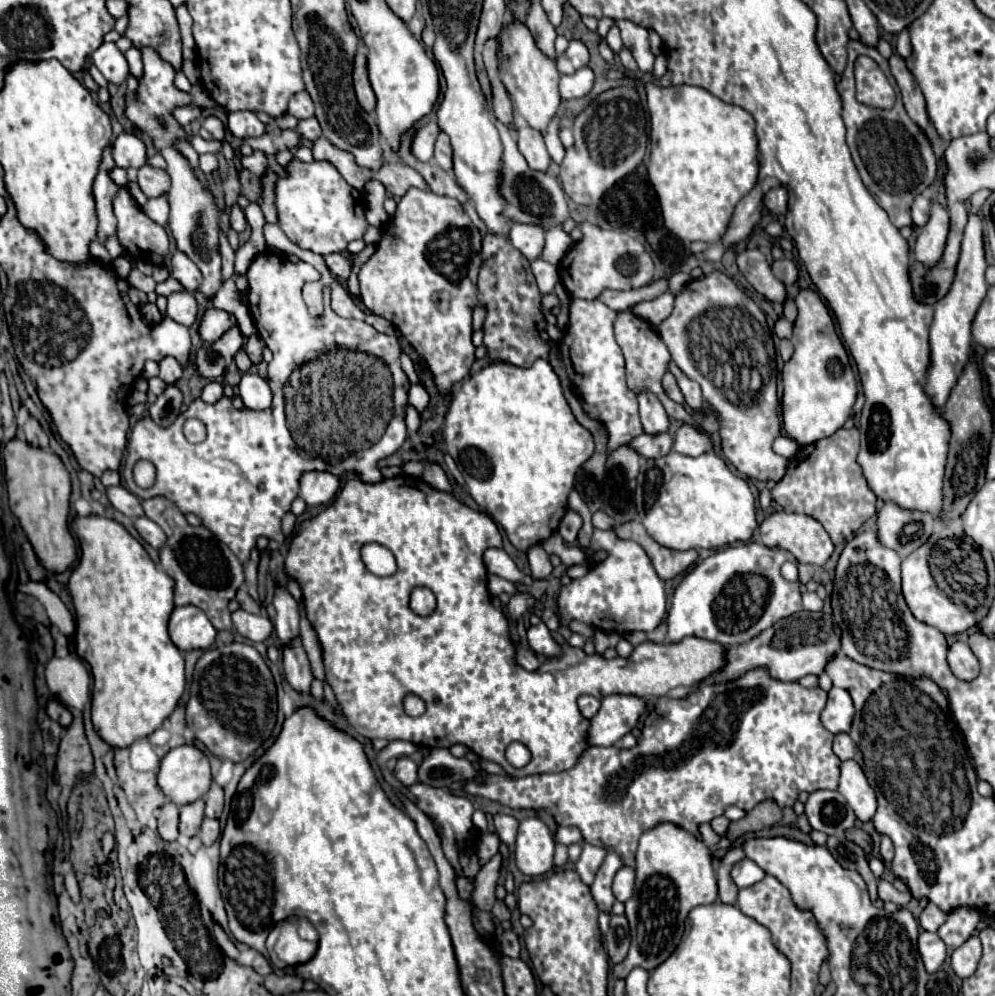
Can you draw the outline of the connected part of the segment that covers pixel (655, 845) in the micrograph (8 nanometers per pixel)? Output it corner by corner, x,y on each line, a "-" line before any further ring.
668,822
644,832
636,852
636,890
634,896
626,900
626,918
630,922
632,946
628,958
614,966
614,978
626,978
630,970
634,970
636,966
652,972
680,944
680,938
684,934
684,920
688,912
694,906
702,906
702,904
708,906
716,900
718,900
718,888
716,888
716,872
712,866
712,854
702,840
694,838
690,832

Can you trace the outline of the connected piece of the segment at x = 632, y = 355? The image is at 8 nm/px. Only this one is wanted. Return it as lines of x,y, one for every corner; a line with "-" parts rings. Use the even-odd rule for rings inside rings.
624,310
624,312
618,312
616,320
614,320
614,334
616,334
616,340
624,352
624,358
626,358
626,380
628,380
628,388
634,392
634,394
642,394
642,392
652,392
658,396
658,400
664,404
668,416
684,422
684,424
692,424
696,426
700,432
704,432
704,428
696,422
696,418
684,408
684,404
676,404
672,402
664,390
662,390
662,376
664,372
668,370
668,362
670,362
670,354
668,354
668,348
664,346
662,338
658,336
658,332
654,330
654,326
642,318
638,318
632,310

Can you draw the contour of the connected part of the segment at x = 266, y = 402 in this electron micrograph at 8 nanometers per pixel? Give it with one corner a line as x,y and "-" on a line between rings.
242,374
238,384
238,394
248,410
266,410
272,404
272,392
264,378
258,374

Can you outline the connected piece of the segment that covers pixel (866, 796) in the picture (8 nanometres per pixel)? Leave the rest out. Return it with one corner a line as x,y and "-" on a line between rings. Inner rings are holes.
844,760
840,766
838,792
846,798
858,820
868,822
876,812
876,794
870,788
856,760

